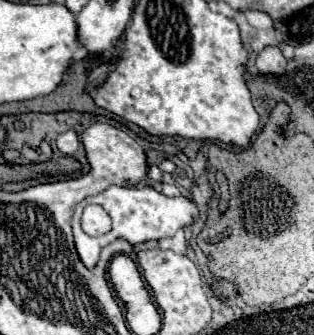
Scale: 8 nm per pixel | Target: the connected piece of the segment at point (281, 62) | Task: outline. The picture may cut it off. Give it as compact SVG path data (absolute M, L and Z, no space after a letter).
M267 46L257 56L257 70L261 74L283 74L287 68L287 60L277 46Z

